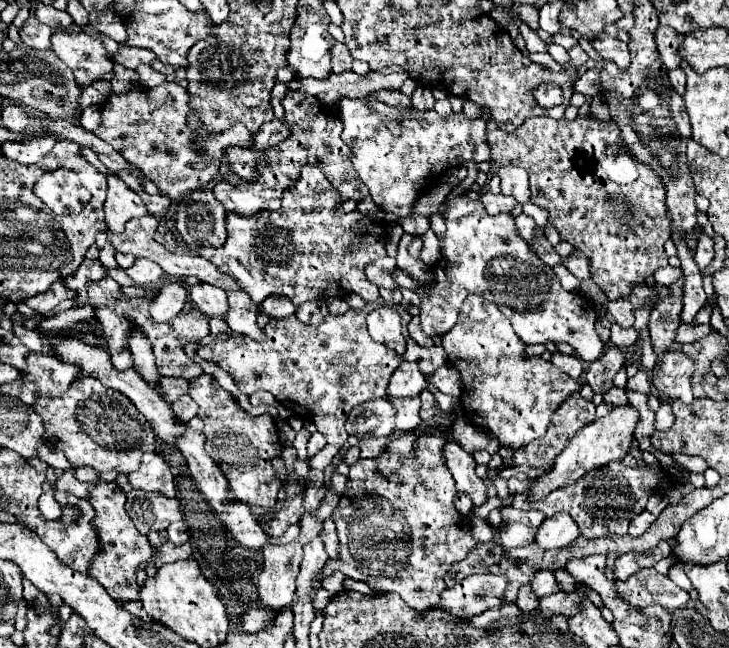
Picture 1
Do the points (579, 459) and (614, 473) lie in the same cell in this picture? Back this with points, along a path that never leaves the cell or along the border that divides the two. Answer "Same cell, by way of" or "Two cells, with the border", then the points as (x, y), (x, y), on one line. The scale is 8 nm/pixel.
Two cells, with the border (577, 480), (580, 477), (586, 476), (586, 473), (589, 473), (591, 470), (601, 468), (601, 466), (617, 461), (624, 456)

